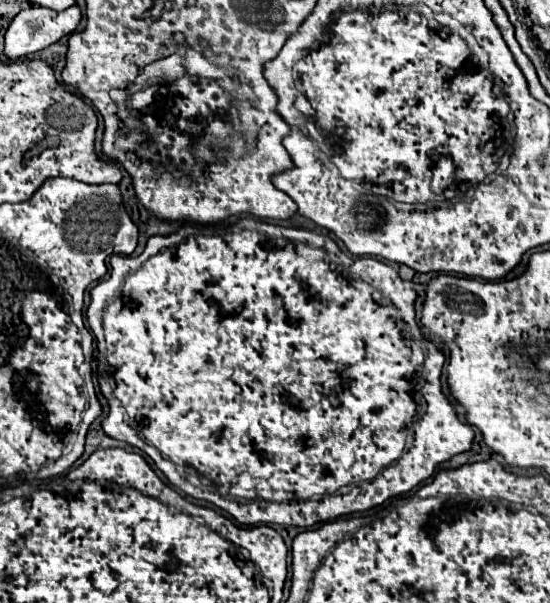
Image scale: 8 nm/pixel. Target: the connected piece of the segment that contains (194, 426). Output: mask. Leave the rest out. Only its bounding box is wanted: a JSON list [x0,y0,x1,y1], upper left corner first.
[87,219,473,527]

